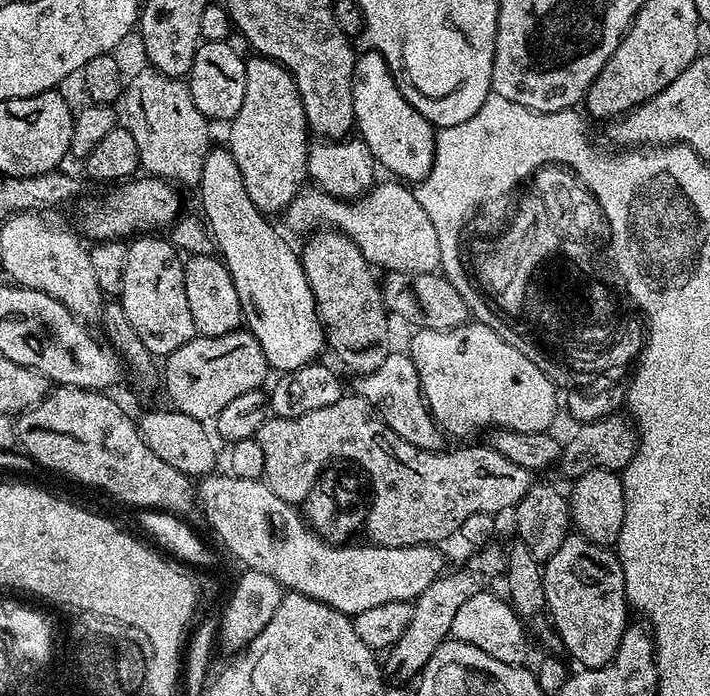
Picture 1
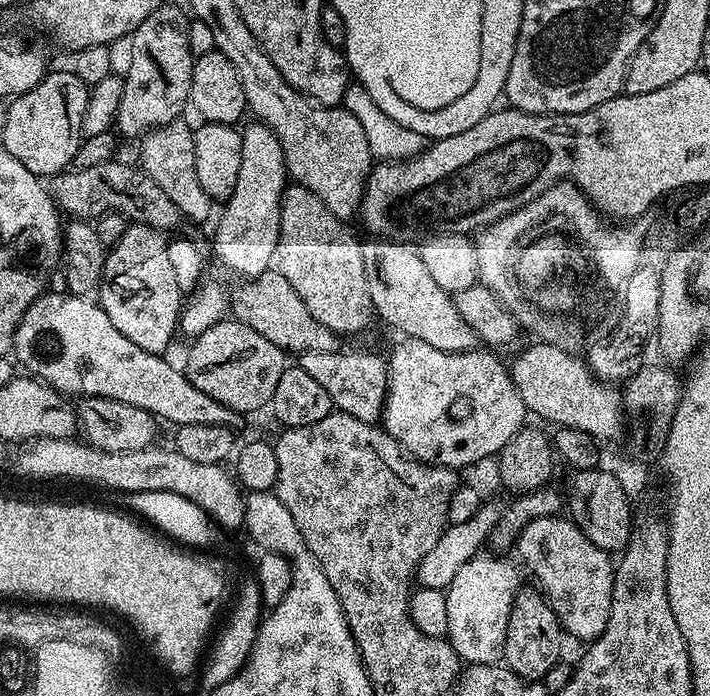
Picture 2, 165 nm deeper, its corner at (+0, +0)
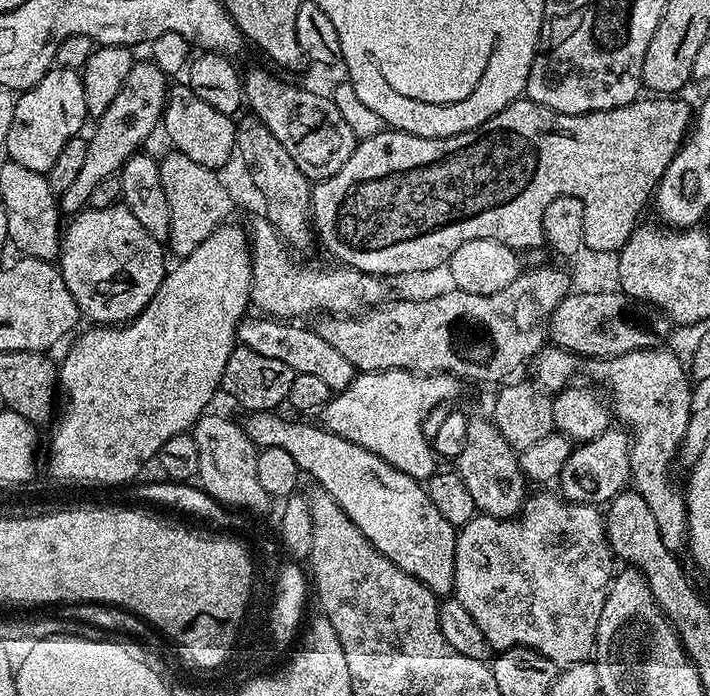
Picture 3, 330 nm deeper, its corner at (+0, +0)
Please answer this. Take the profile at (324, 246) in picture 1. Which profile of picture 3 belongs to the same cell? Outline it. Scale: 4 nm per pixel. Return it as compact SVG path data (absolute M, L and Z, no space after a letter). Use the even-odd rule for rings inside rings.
M251 114L245 116L242 122L237 123L236 150L243 155L255 185L266 199L265 219L271 222L289 247L306 248L312 243L311 181L302 174L282 142L262 121Z

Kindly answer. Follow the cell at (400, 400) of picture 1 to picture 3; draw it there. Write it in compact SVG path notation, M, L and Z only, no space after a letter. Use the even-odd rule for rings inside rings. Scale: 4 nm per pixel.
M245 318L240 321L236 331L239 347L254 350L254 354L262 354L265 358L286 362L293 374L314 374L314 378L326 382L334 394L346 391L350 382L356 379L356 367L346 362L346 358L342 358L342 354L338 354L338 350L334 350L334 346L330 346L330 342L326 342L326 338L322 338L311 327L299 328L299 323L275 318L259 319Z

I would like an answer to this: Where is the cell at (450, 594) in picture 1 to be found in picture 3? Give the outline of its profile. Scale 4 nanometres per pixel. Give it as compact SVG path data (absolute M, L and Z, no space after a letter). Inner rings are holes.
M609 430L595 436L593 440L577 443L573 447L566 466L562 466L558 477L559 495L572 504L607 505L619 492L629 487L632 470L630 468L630 436L627 431Z

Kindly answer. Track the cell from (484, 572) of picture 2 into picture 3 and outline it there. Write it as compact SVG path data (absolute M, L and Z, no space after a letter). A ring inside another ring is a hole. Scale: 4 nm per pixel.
M540 490L537 496L529 495L525 499L520 515L511 520L499 520L493 516L478 514L456 534L456 561L454 562L454 598L474 618L478 630L484 635L484 643L489 649L533 648L538 654L550 658L558 666L569 666L587 661L596 651L596 635L598 634L598 618L602 618L602 606L608 597L608 589L612 587L614 575L614 557L608 544L608 535L604 529L605 517L601 509L594 504L572 504L563 496L552 490Z

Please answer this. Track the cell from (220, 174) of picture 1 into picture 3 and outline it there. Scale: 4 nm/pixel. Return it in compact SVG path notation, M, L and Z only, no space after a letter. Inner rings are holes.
M187 86L173 87L164 106L163 131L172 132L175 151L194 158L202 166L217 170L223 166L232 151L236 150L236 127L232 116L214 110L214 106L202 102L198 94Z

